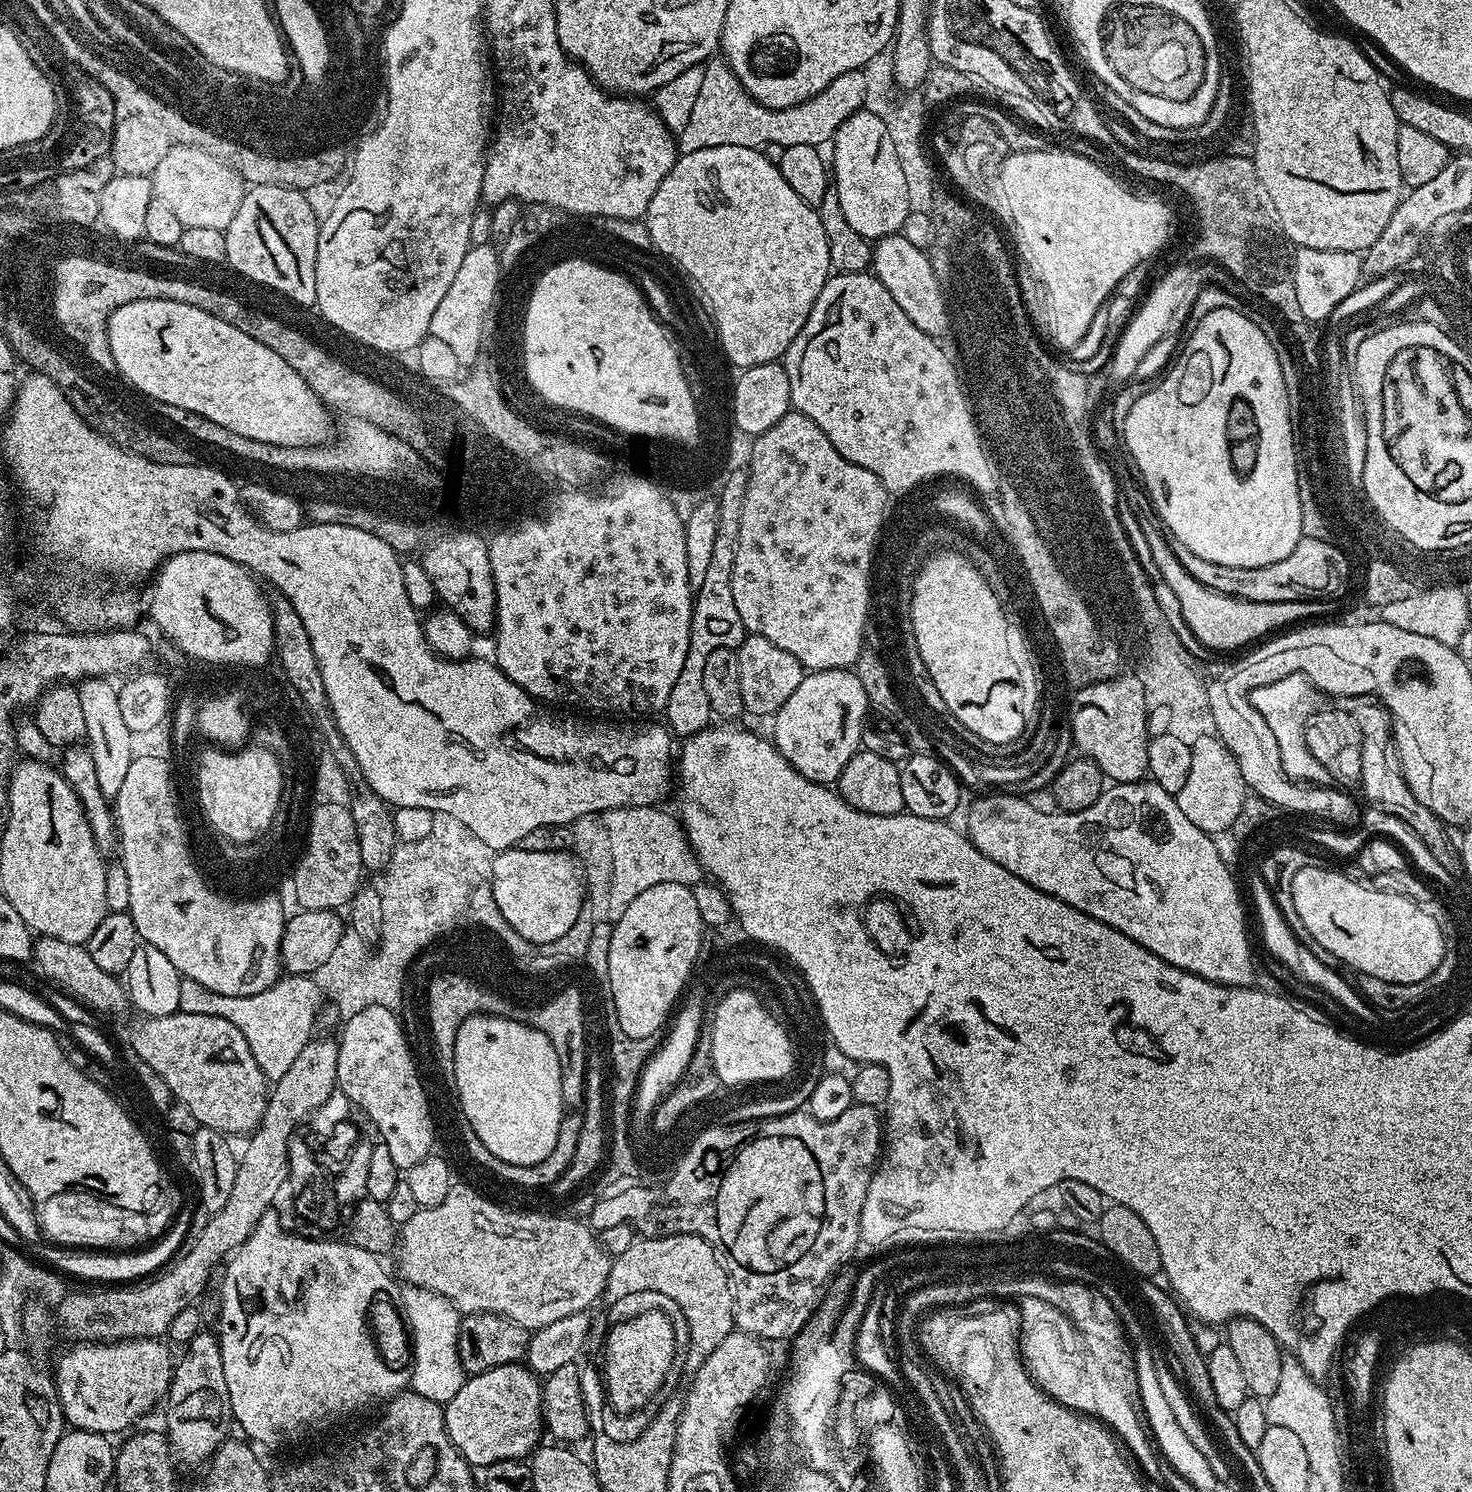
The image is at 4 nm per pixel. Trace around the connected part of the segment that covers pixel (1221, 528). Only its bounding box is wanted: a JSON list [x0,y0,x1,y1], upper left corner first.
[1128,309,1303,568]

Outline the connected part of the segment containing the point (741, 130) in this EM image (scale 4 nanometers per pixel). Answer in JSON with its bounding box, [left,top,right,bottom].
[678,58,866,153]

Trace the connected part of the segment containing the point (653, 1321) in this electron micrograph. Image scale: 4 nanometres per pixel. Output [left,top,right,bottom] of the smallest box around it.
[604,1310,678,1410]

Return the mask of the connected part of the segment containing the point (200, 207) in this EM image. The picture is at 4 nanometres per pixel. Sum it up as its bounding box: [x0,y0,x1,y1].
[152,143,246,230]

